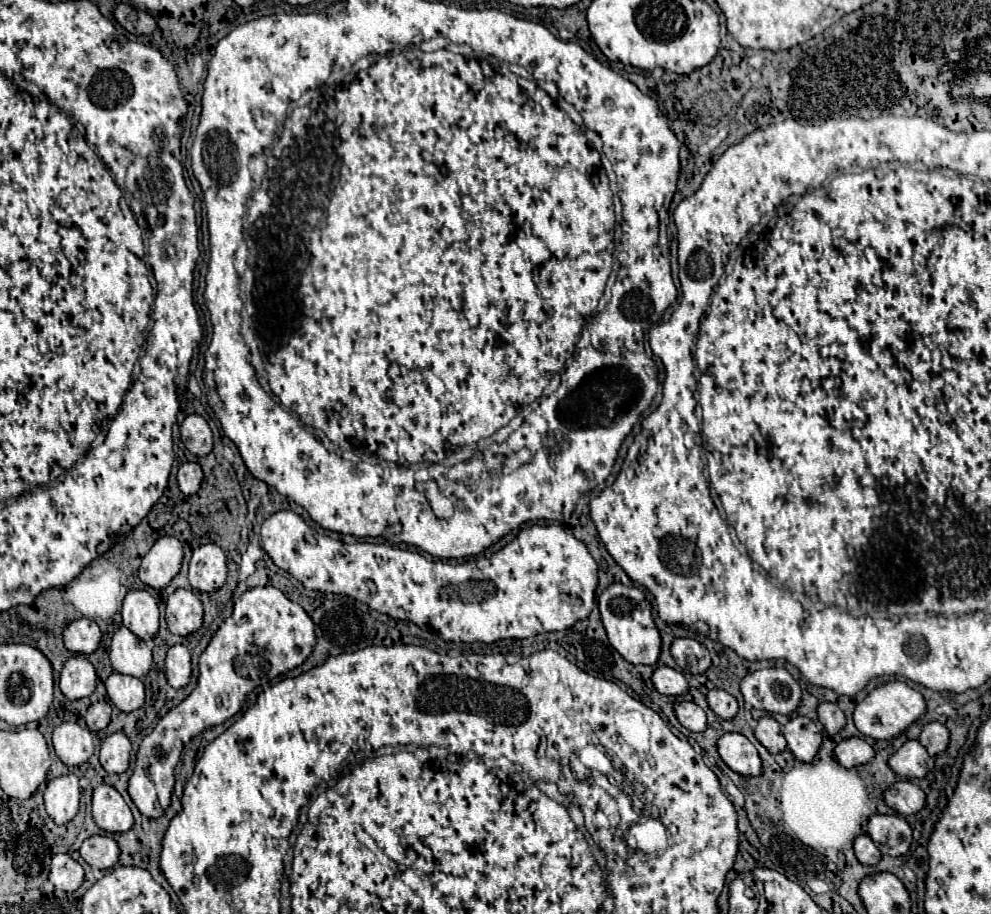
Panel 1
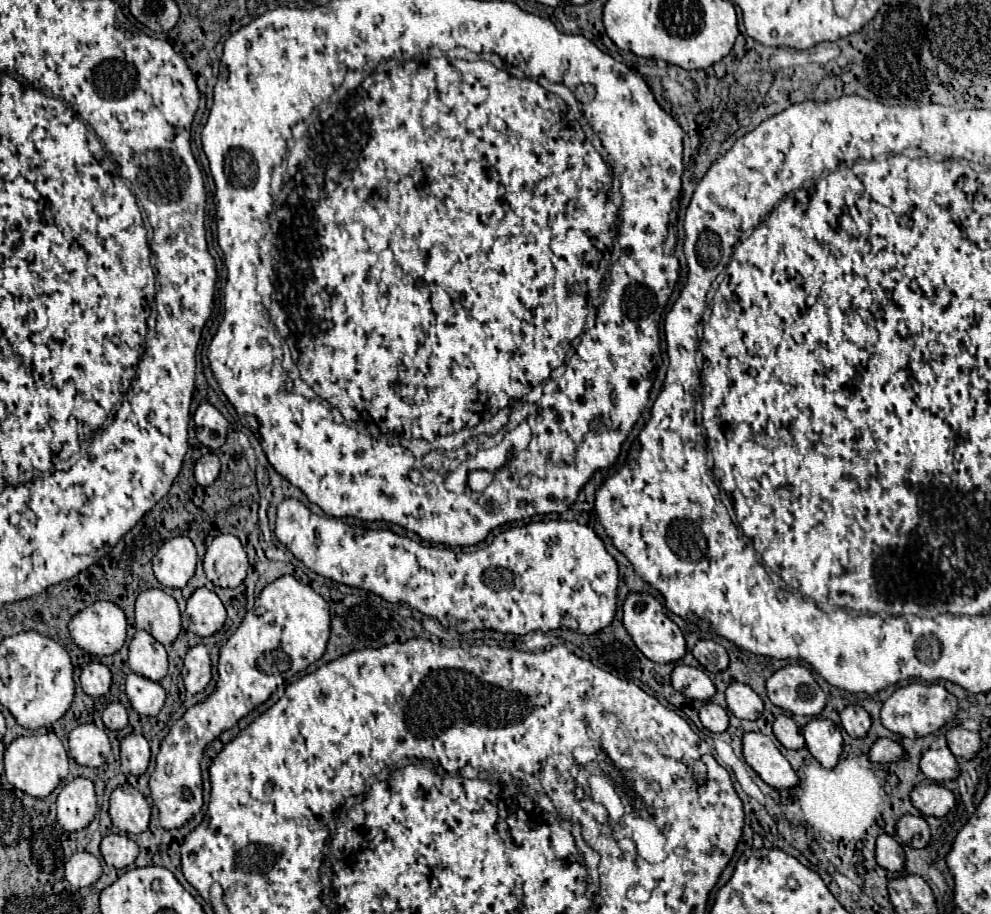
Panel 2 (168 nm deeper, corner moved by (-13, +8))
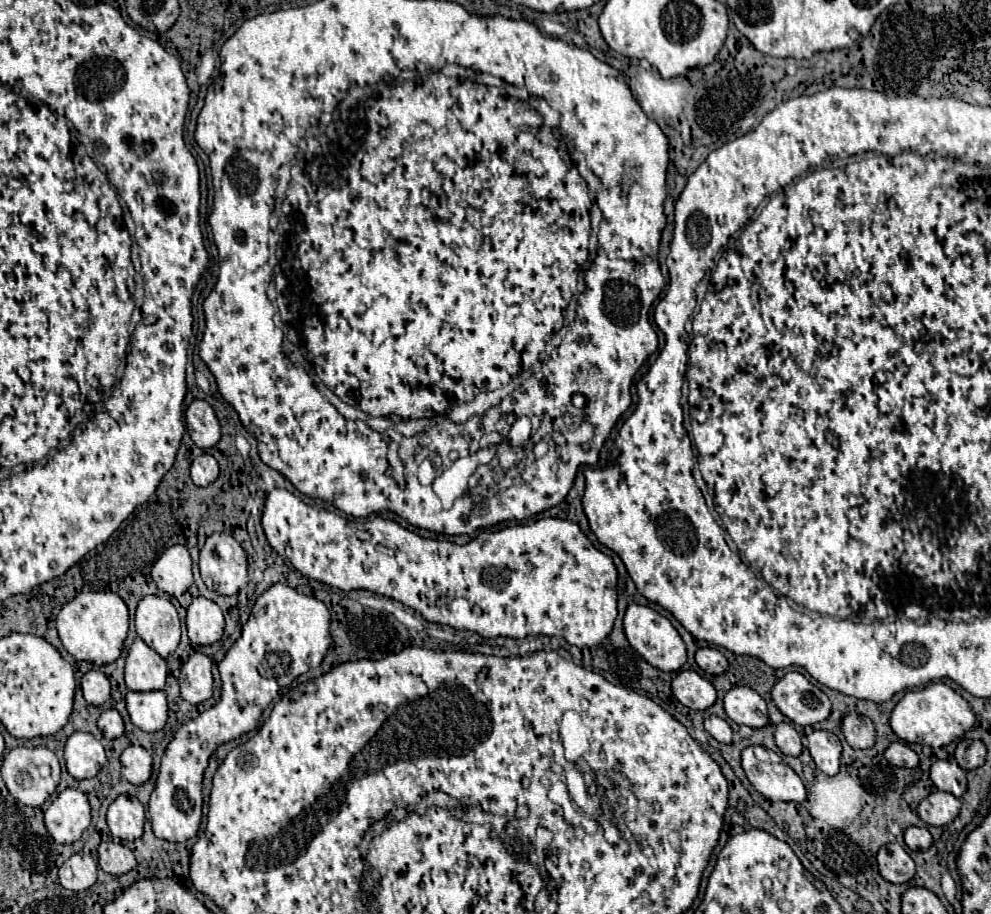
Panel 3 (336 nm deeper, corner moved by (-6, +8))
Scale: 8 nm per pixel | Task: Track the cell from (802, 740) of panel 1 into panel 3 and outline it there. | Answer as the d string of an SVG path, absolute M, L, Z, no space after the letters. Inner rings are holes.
M813 731L811 735L807 735L807 741L815 765L827 775L837 775L841 759L841 741L837 739L837 735L827 731Z

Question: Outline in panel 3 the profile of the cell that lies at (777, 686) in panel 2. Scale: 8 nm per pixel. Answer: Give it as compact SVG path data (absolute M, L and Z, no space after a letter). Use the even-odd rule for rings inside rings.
M787 673L773 687L773 703L797 725L815 725L825 721L833 705L829 697L801 673Z

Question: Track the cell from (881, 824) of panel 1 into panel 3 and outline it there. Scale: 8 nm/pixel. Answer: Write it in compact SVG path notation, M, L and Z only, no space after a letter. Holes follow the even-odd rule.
M909 827L905 831L905 843L913 851L927 851L933 845L933 837L925 827Z

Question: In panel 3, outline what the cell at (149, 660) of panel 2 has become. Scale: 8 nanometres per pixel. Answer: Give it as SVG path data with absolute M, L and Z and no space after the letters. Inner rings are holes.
M135 639L125 661L125 683L129 691L157 691L165 687L167 663L143 639Z

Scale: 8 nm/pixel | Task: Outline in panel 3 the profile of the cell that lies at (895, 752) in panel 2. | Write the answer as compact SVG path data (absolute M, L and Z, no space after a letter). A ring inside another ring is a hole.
M891 743L889 749L885 751L885 759L897 767L917 767L919 765L919 755L905 743Z

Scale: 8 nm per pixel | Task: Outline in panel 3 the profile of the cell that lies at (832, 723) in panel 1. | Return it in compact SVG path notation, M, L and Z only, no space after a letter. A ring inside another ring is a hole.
M857 713L843 719L843 735L853 749L869 749L875 745L875 727L871 719Z

